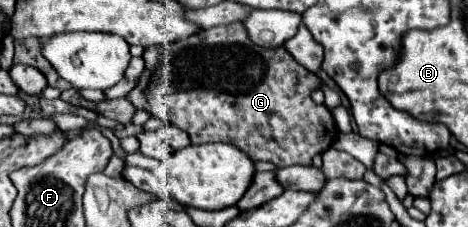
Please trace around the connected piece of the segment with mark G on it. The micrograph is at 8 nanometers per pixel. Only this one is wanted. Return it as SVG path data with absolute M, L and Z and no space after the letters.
M243 23L217 25L183 41L147 47L143 59L145 71L137 87L129 93L131 103L137 109L145 109L163 119L165 123L185 129L195 145L229 143L241 149L251 161L271 161L277 167L289 167L311 165L311 157L329 149L339 133L331 111L311 99L311 93L323 85L321 77L307 71L303 65L297 65L287 49L265 51L263 47L253 45Z

